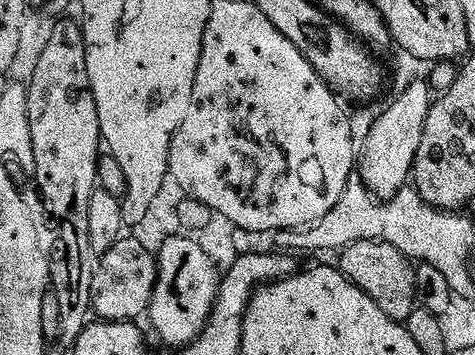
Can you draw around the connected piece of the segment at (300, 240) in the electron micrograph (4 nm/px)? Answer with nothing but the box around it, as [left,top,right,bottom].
[264,174,439,265]

